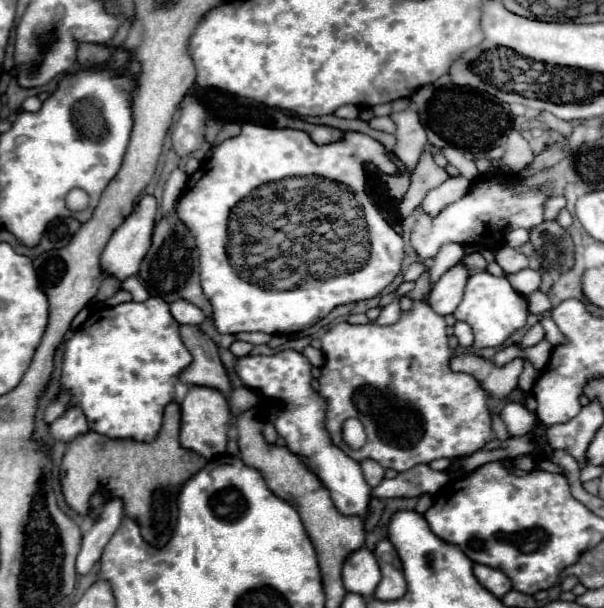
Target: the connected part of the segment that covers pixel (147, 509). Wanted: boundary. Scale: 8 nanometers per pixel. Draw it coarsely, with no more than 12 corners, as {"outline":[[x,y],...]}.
{"outline":[[171,402],[155,442],[89,432],[61,462],[67,506],[121,498],[155,548],[207,460],[179,444]]}

